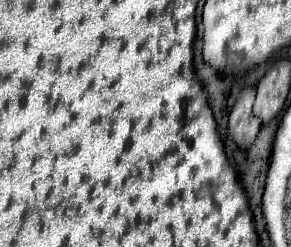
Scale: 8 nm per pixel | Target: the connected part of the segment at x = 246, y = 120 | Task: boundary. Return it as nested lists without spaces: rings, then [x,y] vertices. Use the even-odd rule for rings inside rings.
[[[253,86],[243,88],[229,114],[229,134],[233,136],[239,148],[249,148],[261,128],[259,120],[251,110],[253,100],[255,100],[255,88]]]

